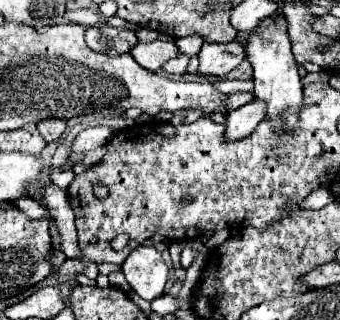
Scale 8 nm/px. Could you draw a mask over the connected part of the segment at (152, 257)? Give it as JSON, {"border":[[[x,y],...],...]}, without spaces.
{"border":[[[142,244],[134,248],[122,264],[122,272],[126,282],[140,298],[152,302],[164,294],[164,286],[168,282],[168,266],[154,246]]]}

